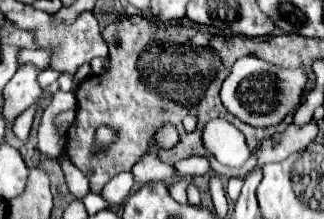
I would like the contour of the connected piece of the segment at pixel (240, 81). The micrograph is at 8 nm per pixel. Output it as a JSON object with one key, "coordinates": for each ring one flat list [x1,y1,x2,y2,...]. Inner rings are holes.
{"coordinates":[[244,56,236,60,228,78,222,84,220,98,224,108,244,120,250,126,274,126,284,120,284,116,298,104,302,96,302,86,306,84,306,74,302,70,282,70,260,58]]}

